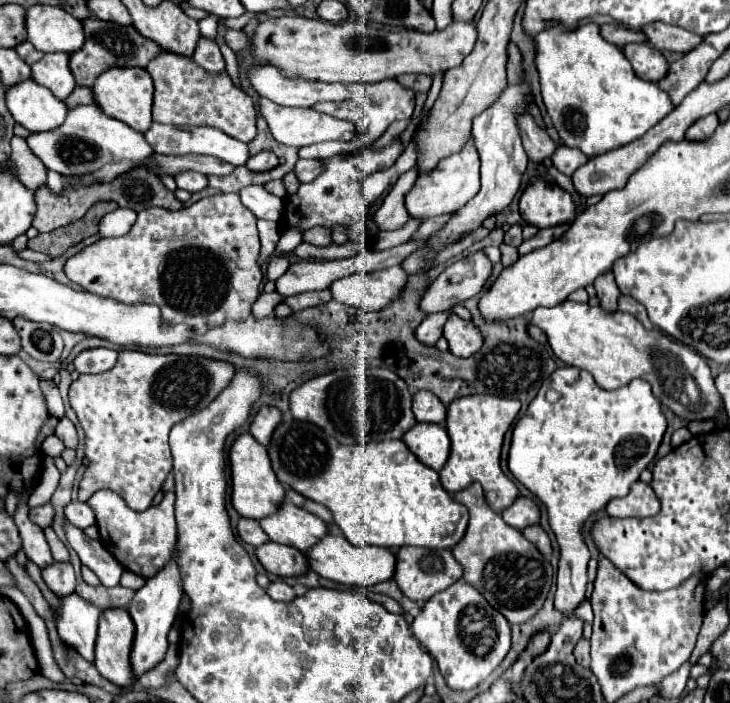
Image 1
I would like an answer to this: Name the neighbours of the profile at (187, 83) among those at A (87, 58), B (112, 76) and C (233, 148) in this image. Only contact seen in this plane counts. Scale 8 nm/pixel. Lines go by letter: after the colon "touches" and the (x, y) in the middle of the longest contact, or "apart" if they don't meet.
A: touches (153, 58)
B: touches (153, 93)
C: touches (209, 126)

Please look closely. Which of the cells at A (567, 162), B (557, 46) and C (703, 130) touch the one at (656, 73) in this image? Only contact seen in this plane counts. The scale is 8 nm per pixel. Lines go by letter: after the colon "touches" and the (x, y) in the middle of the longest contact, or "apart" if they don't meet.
A: apart
B: touches (633, 68)
C: apart

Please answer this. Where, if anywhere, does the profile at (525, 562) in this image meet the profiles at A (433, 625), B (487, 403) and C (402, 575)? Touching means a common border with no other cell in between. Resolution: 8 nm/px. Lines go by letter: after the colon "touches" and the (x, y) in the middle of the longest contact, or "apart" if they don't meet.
A: touches (487, 600)
B: touches (483, 494)
C: touches (457, 562)

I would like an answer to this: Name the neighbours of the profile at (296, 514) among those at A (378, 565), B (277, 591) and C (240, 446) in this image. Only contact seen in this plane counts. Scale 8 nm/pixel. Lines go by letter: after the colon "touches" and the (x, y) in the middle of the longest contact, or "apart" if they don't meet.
A: touches (317, 541)
B: apart
C: touches (273, 511)

